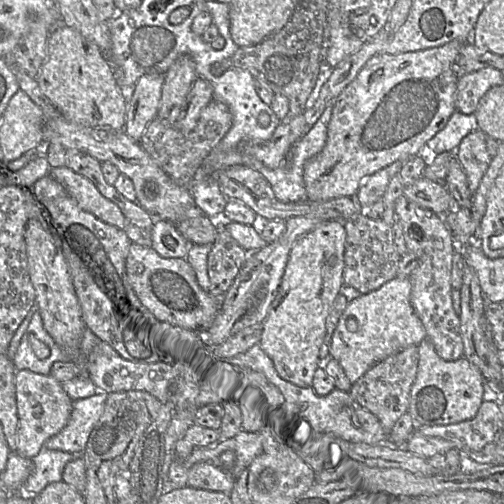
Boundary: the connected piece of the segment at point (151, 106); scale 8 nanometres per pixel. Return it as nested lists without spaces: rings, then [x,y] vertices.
[[[144,74],[127,93],[124,130],[134,141],[140,139],[148,124],[157,117],[164,75]]]

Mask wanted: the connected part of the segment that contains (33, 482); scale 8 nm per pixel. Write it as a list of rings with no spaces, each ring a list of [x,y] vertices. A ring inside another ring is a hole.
[[[42,446],[32,458],[34,470],[22,484],[18,494],[36,495],[47,485],[62,481],[62,473],[66,464],[80,455],[50,450]]]

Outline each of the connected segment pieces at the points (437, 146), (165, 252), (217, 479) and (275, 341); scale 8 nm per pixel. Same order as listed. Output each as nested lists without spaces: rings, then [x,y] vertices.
[[[457,110],[452,114],[446,126],[424,146],[427,157],[444,152],[453,153],[464,137],[478,129],[474,114],[465,115]]]
[[[155,219],[151,231],[151,247],[163,258],[186,258],[190,243],[176,226],[163,219]]]
[[[198,462],[187,473],[187,486],[229,494],[235,484],[235,478],[211,463]]]
[[[322,221],[295,243],[262,324],[258,344],[271,359],[278,377],[298,387],[311,387],[313,375],[321,363],[318,354],[325,337],[326,319],[344,285],[346,232],[343,223]]]

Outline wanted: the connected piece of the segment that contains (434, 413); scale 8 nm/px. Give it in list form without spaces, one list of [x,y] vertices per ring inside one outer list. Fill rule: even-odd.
[[[429,339],[423,340],[418,346],[418,371],[411,389],[408,413],[414,424],[414,431],[424,426],[445,426],[472,420],[478,413],[483,402],[484,378],[480,371],[466,358],[456,361],[445,361],[436,352]]]

